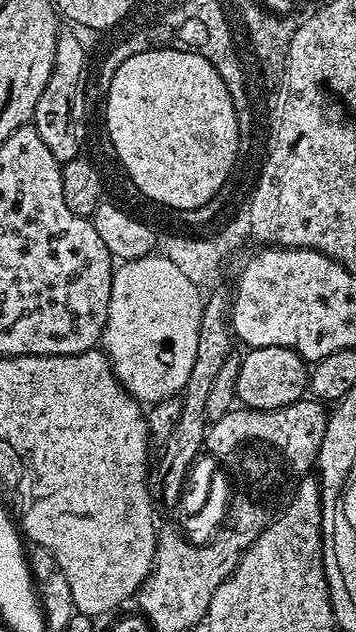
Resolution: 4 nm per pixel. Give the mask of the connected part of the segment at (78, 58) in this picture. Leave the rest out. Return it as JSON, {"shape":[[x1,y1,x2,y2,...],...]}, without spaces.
{"shape":[[61,33,56,39,54,68,36,105,34,125,42,144,61,162,81,157,84,137,88,134,88,54,72,34]]}

